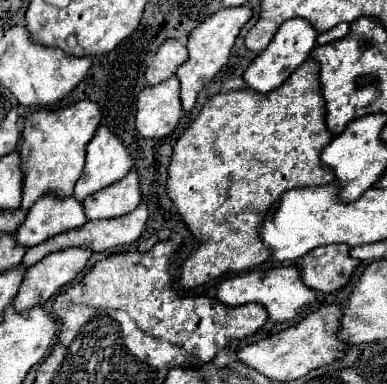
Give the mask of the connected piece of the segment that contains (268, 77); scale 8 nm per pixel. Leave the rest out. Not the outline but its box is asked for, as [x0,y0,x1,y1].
[243,18,319,92]

